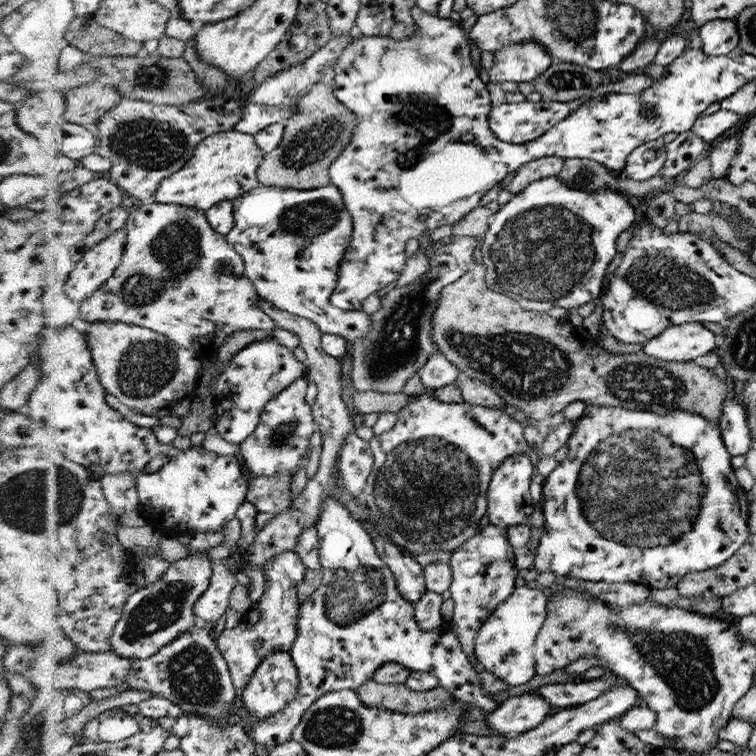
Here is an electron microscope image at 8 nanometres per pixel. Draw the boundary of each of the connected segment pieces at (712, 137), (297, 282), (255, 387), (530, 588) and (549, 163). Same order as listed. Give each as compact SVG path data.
M720 109L708 116L699 115L690 131L703 138L708 144L712 144L724 135L730 134L731 131L742 128L746 118L747 116L737 112Z
M262 184L260 187L255 188L253 191L247 192L245 195L238 198L235 202L235 210L237 212L237 226L234 227L232 232L230 232L228 239L238 249L238 252L241 252L241 255L245 257L248 275L254 281L254 284L257 284L258 292L263 300L272 302L283 311L288 311L296 316L301 316L302 318L311 320L314 324L318 325L318 328L320 328L323 334L335 334L347 339L348 342L357 340L357 338L363 338L363 336L367 334L369 328L371 327L371 320L367 312L362 310L343 311L341 308L335 307L329 301L340 275L339 264L341 263L342 257L346 252L346 248L348 248L348 245L351 243L353 236L352 214L350 214L349 210L346 209L344 197L336 186L330 184L314 190L294 190Z
M275 335L261 341L253 342L248 345L248 348L241 350L233 358L232 366L228 367L220 378L218 378L215 387L214 396L216 397L217 408L217 424L215 427L220 432L220 436L224 436L226 441L232 442L232 444L238 444L240 446L244 444L246 440L250 439L250 436L256 433L257 428L260 427L262 415L264 415L268 404L281 392L292 386L295 380L305 376L306 370L307 368L304 363L294 357L293 350L283 345L281 340Z
M523 585L515 587L514 592L489 616L486 623L477 632L475 638L475 657L484 666L487 675L492 673L506 682L510 687L526 684L534 678L534 649L540 626L544 626L545 616L548 614L546 595L537 585Z
M557 156L544 157L526 163L517 170L516 176L510 182L507 189L512 194L518 194L524 190L529 184L548 176L558 176L565 166L565 159Z

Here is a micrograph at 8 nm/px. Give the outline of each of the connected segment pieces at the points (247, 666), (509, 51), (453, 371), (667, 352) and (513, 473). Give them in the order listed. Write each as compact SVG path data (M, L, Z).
M296 552L276 556L265 568L269 576L269 585L264 598L256 604L254 610L243 615L239 625L232 629L225 628L217 639L226 660L229 660L234 684L242 690L246 690L258 668L273 652L292 652L294 641L297 639L297 622L301 608L297 586L305 578L308 569Z
M540 41L512 43L494 54L494 65L487 70L494 83L533 82L554 64Z
M438 351L418 372L425 387L442 388L462 377L461 370Z
M684 323L666 328L643 344L642 352L670 362L688 362L705 355L712 345L713 333L702 323Z
M515 455L506 459L498 471L493 475L493 483L489 485L489 522L500 528L513 527L515 524L529 524L530 515L535 506L532 506L532 497L529 488L532 486L534 464L527 455Z

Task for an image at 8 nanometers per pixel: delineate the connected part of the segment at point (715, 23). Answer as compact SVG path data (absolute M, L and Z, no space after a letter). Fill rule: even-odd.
M716 19L699 27L701 50L710 56L728 54L739 45L739 34L734 19Z

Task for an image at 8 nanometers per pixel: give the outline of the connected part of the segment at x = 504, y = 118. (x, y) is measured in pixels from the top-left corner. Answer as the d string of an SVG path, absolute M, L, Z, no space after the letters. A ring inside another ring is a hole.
M576 99L568 102L539 101L538 103L523 101L522 103L502 103L494 106L489 112L489 124L493 132L500 140L506 143L522 146L526 142L537 139L545 134L549 128L568 118L570 113L577 110L584 99Z

